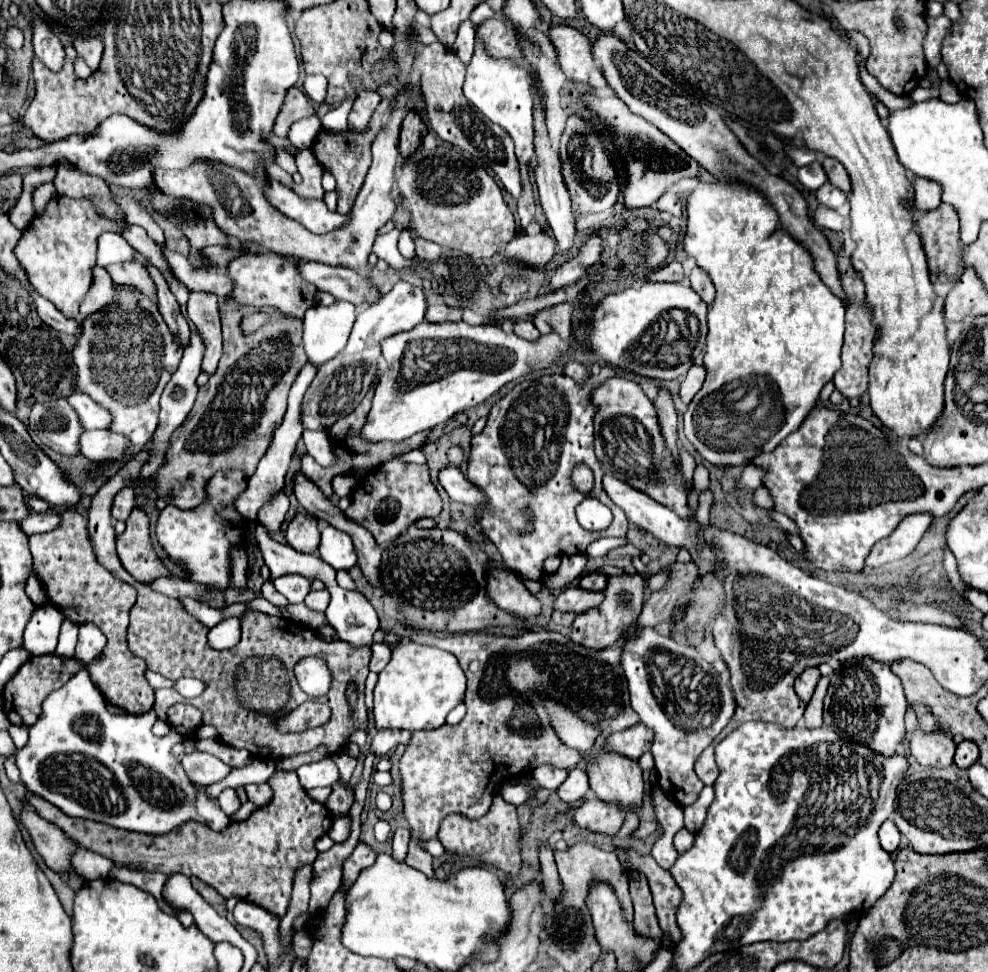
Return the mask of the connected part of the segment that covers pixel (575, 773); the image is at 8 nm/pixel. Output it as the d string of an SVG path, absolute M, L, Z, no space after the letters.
M574 768L574 770L570 770L568 778L558 786L556 792L558 792L558 796L560 796L564 802L574 804L574 802L582 800L588 790L590 790L590 788L588 788L588 776L586 776L586 772L580 770L580 768Z

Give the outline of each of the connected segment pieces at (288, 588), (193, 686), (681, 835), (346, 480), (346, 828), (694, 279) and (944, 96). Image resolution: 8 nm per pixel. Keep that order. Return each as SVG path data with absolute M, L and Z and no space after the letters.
M294 574L274 578L274 586L282 596L288 598L290 604L304 602L306 594L310 592L310 580L306 580L304 576L294 576Z
M182 677L182 680L178 680L176 684L176 690L186 696L186 698L192 698L198 696L205 689L205 684L196 678L193 677Z
M682 828L682 830L674 836L674 848L676 848L678 854L684 854L684 852L692 846L692 842L694 842L694 836L692 836L686 828Z
M336 476L332 480L332 488L335 494L340 498L349 495L356 486L356 478L354 476Z
M334 816L334 822L332 822L332 828L330 828L328 836L334 842L342 842L342 840L346 840L348 832L350 832L350 818L348 816L342 816L342 818Z
M694 268L690 274L690 286L702 296L702 300L710 306L714 300L714 284L710 280L710 276L706 274L706 270L702 268Z
M950 80L941 81L940 99L949 104L955 104L962 98L962 94L958 91L956 85Z

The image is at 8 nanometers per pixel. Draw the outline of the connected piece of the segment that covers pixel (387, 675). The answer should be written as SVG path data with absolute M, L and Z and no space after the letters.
M422 644L392 648L392 660L380 672L374 688L374 722L376 728L432 730L444 724L448 712L464 700L466 676L454 654Z

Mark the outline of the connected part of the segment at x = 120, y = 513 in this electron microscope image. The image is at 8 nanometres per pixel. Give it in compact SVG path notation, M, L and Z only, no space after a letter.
M124 488L114 498L112 518L114 520L126 520L130 516L130 512L134 510L134 504L136 504L136 492L134 492L134 488Z

